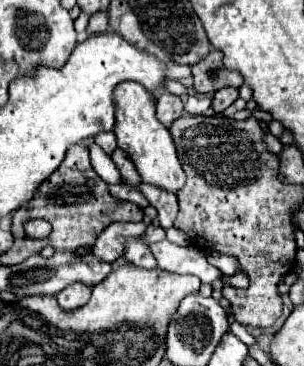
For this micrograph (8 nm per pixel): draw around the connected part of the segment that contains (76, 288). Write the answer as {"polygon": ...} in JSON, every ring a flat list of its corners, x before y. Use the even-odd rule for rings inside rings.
{"polygon":[[75,282,75,284,67,286,65,290,61,290,55,298,63,310,75,310,75,308,81,308,83,304,87,304,89,296,91,296,91,288]]}

